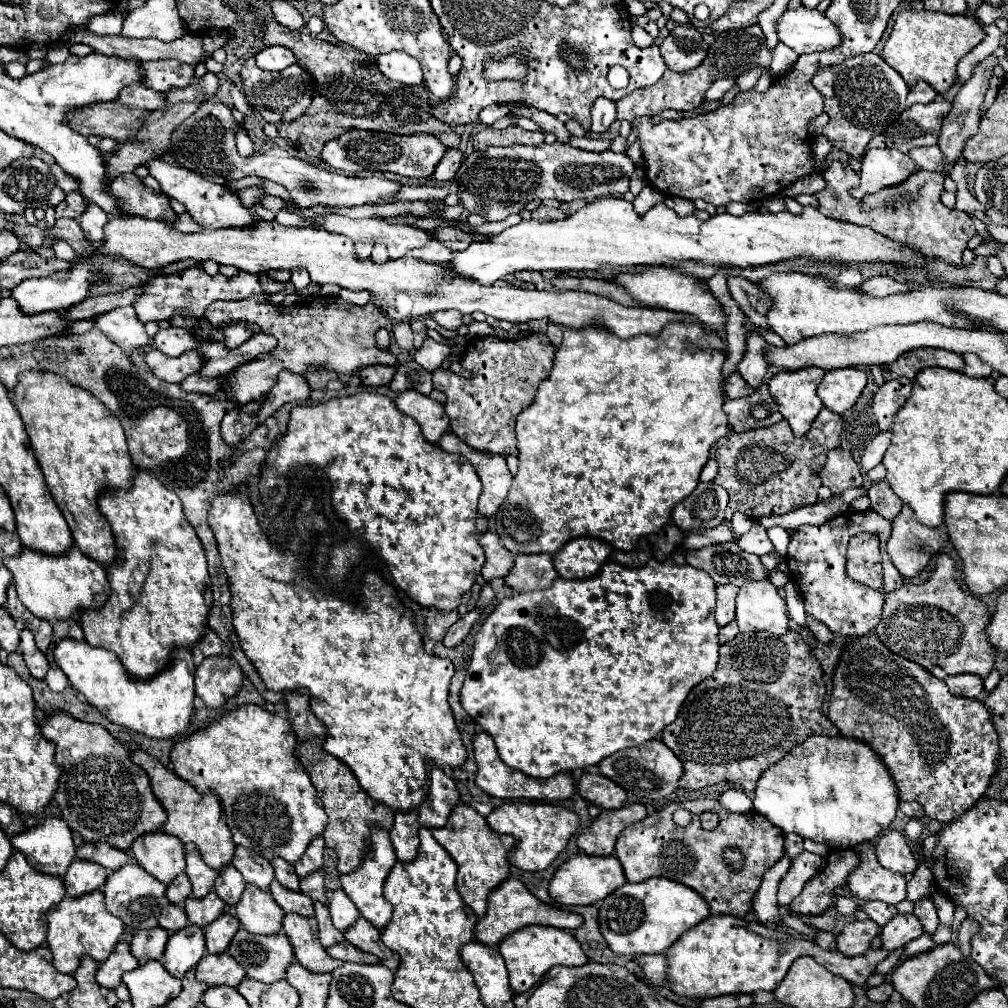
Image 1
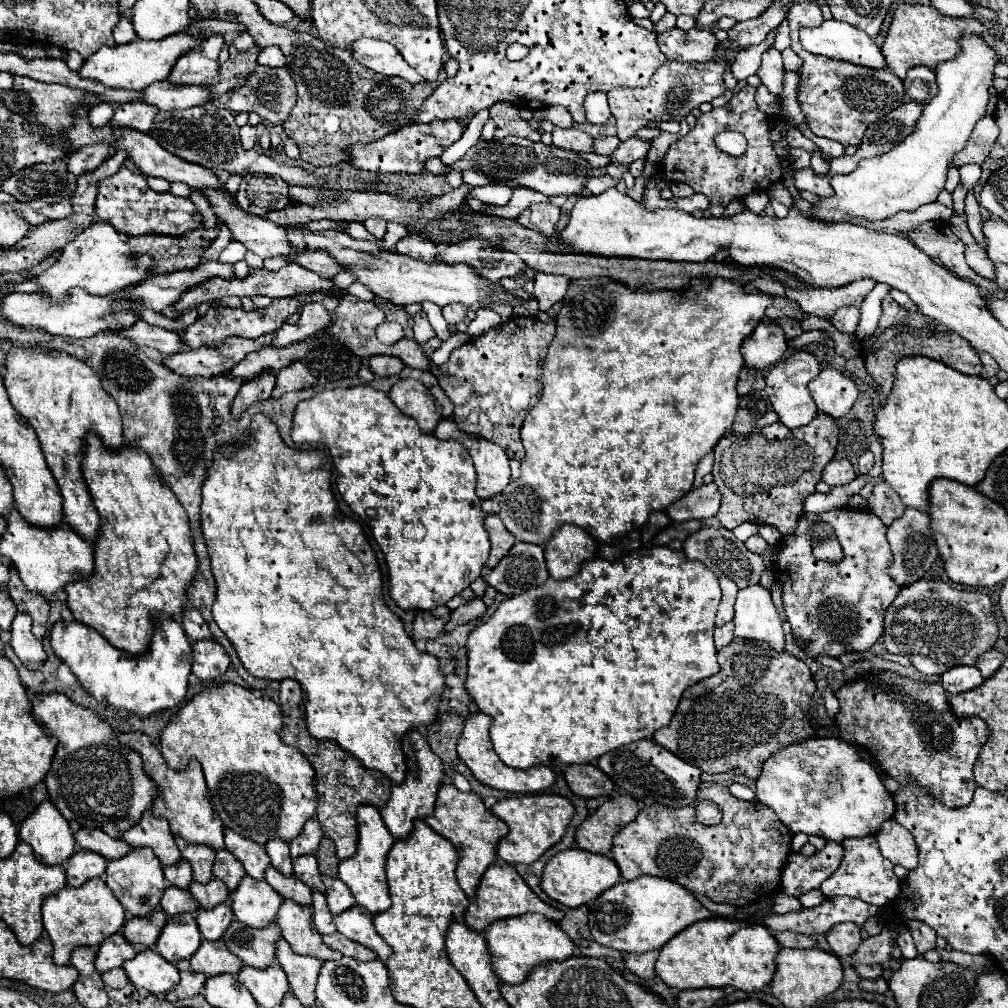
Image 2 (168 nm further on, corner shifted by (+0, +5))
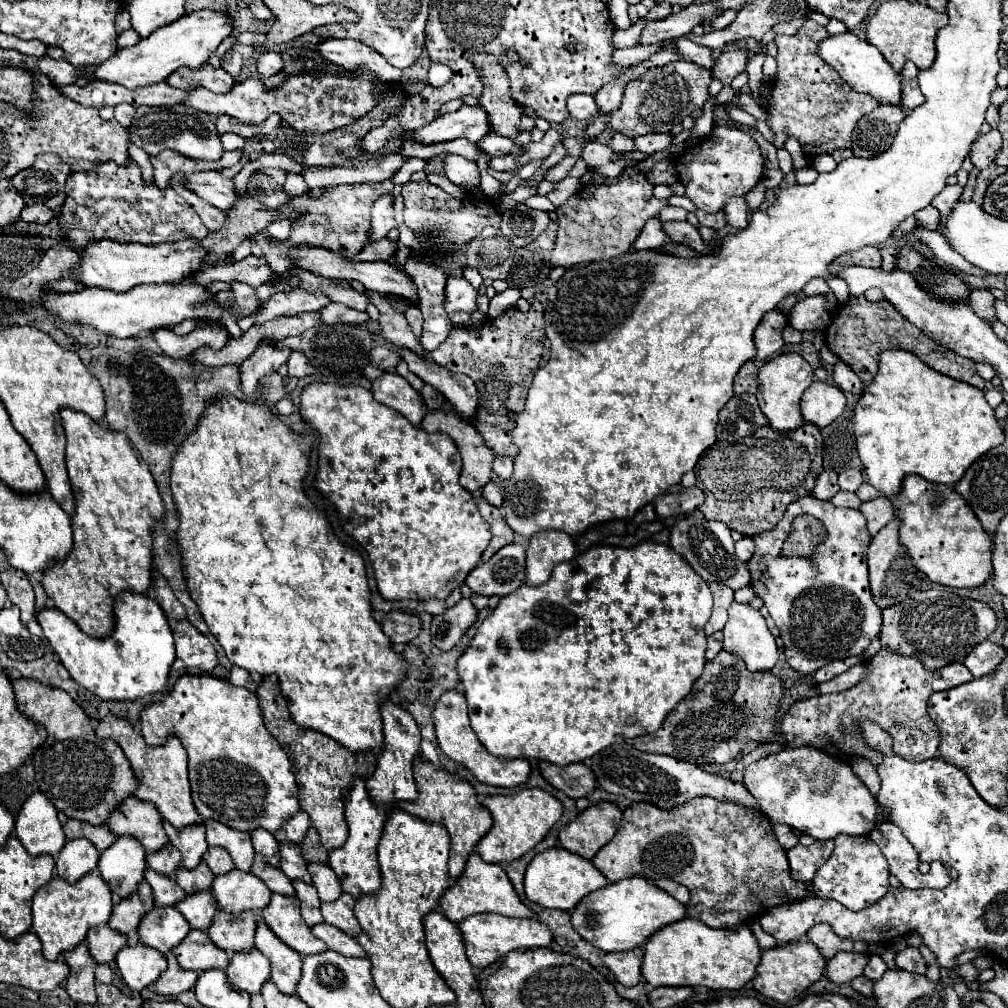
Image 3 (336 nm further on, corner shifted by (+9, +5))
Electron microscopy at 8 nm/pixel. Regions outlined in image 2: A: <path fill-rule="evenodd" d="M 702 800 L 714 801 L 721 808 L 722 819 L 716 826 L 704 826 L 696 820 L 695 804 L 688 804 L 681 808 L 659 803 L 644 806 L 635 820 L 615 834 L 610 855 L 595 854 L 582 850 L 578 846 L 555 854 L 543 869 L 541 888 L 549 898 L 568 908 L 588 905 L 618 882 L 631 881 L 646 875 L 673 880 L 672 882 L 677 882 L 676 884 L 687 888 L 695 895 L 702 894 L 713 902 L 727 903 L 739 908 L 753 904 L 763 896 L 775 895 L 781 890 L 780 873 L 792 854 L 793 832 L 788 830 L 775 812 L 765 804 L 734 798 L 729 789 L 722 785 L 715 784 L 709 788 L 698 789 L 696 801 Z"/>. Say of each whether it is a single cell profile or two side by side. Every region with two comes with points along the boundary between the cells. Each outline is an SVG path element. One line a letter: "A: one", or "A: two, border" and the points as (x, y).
A: two, border (610, 854), (620, 871), (622, 880)

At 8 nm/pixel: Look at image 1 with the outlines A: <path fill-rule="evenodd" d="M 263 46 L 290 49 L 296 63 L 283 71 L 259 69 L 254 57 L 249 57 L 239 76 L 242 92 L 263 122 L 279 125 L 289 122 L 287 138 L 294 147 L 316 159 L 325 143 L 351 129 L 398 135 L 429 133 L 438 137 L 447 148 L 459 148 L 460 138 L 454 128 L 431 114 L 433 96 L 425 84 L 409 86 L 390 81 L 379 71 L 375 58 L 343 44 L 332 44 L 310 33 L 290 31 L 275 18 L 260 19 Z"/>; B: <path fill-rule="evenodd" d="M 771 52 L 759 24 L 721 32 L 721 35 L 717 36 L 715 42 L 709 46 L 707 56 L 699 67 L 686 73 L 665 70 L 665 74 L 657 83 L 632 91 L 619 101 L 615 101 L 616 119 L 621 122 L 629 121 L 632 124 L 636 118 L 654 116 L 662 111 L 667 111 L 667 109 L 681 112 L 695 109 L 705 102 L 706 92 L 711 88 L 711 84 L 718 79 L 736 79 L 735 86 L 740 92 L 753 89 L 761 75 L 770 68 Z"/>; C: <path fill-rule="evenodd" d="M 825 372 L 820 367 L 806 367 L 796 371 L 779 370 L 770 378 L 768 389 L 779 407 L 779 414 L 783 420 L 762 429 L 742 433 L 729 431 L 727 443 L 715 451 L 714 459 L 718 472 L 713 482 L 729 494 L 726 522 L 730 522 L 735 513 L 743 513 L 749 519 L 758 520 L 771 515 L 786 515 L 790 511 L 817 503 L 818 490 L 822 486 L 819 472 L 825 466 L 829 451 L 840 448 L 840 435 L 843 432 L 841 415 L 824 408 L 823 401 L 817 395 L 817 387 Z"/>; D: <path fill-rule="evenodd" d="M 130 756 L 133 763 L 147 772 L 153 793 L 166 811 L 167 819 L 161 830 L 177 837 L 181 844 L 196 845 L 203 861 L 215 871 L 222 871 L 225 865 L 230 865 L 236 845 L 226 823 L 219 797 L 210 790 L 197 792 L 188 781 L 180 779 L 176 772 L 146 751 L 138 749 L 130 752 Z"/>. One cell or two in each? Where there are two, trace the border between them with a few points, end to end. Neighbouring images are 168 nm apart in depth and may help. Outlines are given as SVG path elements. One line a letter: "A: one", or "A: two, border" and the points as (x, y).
A: two, border (296, 61), (313, 79), (313, 96), (305, 111), (289, 122)
B: two, border (768, 69), (766, 67), (754, 66), (735, 78)
C: two, border (824, 408), (816, 415), (810, 428), (804, 435), (796, 435), (783, 420)
D: one

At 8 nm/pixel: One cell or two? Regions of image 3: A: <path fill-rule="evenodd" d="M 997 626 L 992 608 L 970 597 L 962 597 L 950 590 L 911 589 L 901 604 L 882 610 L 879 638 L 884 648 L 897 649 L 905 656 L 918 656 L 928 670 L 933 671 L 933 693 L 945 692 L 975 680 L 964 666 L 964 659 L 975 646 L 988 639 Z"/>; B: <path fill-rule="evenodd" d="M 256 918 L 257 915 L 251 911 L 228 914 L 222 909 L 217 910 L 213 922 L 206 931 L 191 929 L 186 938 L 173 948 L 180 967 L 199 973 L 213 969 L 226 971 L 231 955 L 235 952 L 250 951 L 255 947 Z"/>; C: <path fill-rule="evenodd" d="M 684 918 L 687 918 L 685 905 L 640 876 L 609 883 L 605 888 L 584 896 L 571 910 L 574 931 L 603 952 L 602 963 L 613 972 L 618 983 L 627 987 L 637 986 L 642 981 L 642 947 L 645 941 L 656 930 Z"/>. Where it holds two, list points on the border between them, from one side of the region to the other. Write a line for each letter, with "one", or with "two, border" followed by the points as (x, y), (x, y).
A: two, border (962, 663), (954, 661), (933, 671)
B: two, border (205, 931), (214, 944), (224, 949), (230, 955)
C: two, border (641, 948), (638, 946), (632, 949), (603, 953)

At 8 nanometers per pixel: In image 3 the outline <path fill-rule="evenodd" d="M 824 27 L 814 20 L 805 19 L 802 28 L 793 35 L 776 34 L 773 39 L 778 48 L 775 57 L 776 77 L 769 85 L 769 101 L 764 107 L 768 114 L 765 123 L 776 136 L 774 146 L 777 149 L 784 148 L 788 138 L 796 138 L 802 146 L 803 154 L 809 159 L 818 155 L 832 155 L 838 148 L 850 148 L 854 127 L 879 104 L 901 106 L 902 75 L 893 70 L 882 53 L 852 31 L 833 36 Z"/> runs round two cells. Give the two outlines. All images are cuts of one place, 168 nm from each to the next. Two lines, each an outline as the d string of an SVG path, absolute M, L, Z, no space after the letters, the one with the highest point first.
M805 19L804 25L793 35L776 34L776 77L769 85L769 101L765 105L766 124L774 132L774 146L784 148L788 138L796 138L802 152L809 159L831 154L838 148L852 146L852 132L863 116L870 114L879 102L870 95L852 90L838 72L818 55L822 40L829 38L828 30L814 20Z
M852 31L831 35L819 44L818 55L838 72L840 78L849 84L852 90L872 96L879 104L901 106L901 73L895 72L882 53L869 44L866 39L859 38Z

